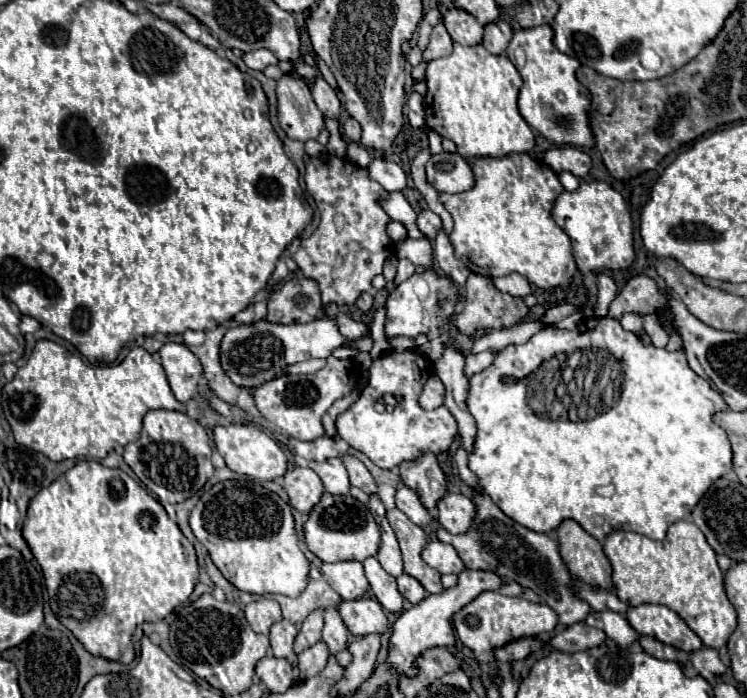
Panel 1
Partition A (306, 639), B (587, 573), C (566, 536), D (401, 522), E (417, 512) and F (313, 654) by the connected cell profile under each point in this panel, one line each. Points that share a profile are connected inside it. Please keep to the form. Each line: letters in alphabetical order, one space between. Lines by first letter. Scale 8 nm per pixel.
A
B C
D
E
F

